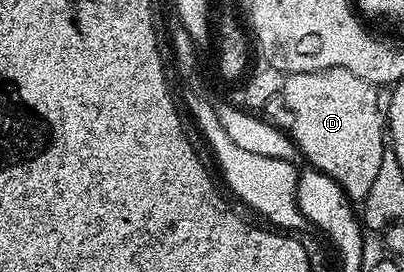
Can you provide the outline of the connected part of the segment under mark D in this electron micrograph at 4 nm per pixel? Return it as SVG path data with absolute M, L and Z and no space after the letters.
M342 67L326 71L286 74L285 104L291 116L291 138L297 150L310 168L329 175L345 191L352 201L363 201L371 191L371 184L383 165L383 153L387 150L387 131L383 126L383 106L377 100L378 88L363 77Z

